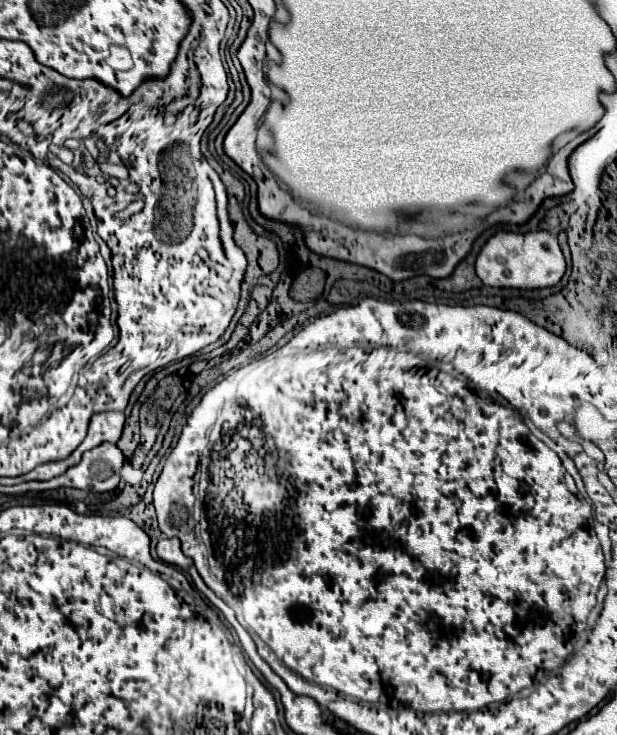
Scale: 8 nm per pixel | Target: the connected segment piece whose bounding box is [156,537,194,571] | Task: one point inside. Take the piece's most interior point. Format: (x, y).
(168, 550)

